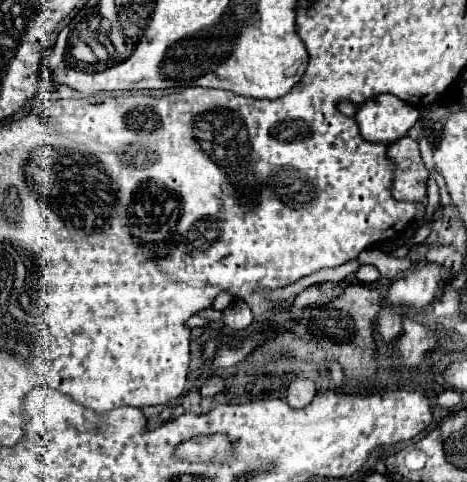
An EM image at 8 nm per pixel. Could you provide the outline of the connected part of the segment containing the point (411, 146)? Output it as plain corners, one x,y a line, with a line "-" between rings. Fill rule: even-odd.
402,137
388,145
388,155
396,165
392,195
398,201
422,201
426,197
428,169
420,157
418,141

